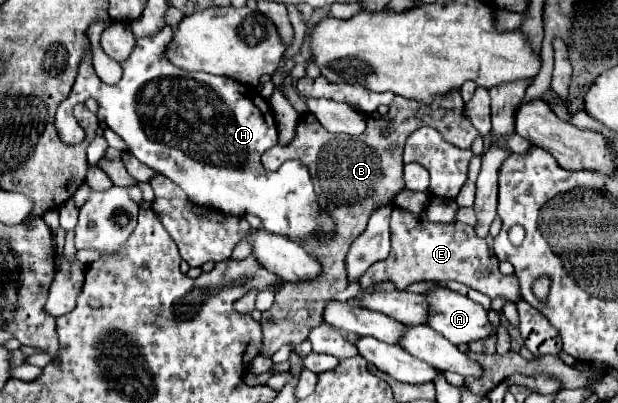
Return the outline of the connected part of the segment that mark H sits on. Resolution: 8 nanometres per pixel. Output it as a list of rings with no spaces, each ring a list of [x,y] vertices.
[[[170,26],[154,36],[138,38],[130,58],[122,62],[124,76],[116,86],[108,86],[96,76],[92,66],[92,50],[88,50],[80,64],[80,72],[70,96],[60,104],[56,112],[56,128],[60,138],[66,144],[80,144],[84,140],[84,130],[78,126],[72,108],[86,98],[94,98],[100,104],[98,120],[112,128],[126,142],[128,152],[132,152],[142,164],[176,182],[194,204],[208,206],[232,216],[254,214],[262,220],[262,228],[266,232],[280,234],[290,240],[306,240],[310,236],[330,240],[336,226],[332,216],[328,216],[328,212],[324,212],[324,208],[318,204],[308,168],[304,168],[300,160],[286,160],[276,172],[268,172],[260,162],[260,156],[278,144],[278,130],[270,104],[258,94],[258,90],[232,78],[212,76],[206,72],[184,72],[182,68],[168,64],[168,60],[164,60],[164,48],[168,48],[170,42]]]

